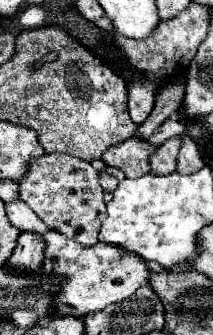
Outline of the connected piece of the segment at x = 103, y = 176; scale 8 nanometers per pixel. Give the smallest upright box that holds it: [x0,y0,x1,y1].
[99,169,119,193]

